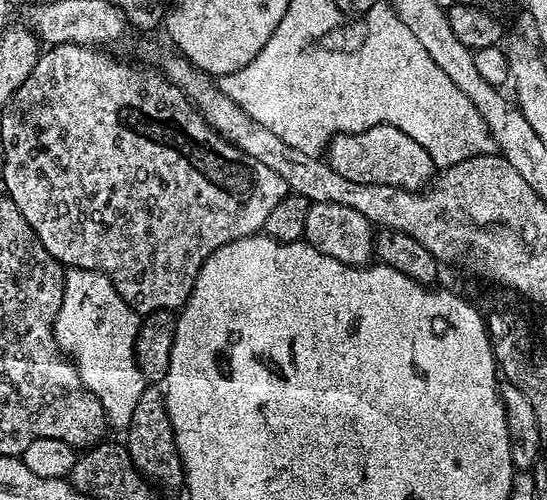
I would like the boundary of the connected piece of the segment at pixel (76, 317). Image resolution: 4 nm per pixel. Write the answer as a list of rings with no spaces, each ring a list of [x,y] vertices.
[[[88,269],[66,270],[63,279],[63,302],[55,320],[55,342],[73,362],[84,387],[103,405],[107,424],[112,430],[126,430],[129,419],[133,419],[133,411],[137,408],[137,399],[141,399],[141,391],[145,388],[135,358],[135,340],[140,320],[140,314],[131,310],[125,299],[121,299],[117,287],[113,287],[113,283],[103,273]]]

